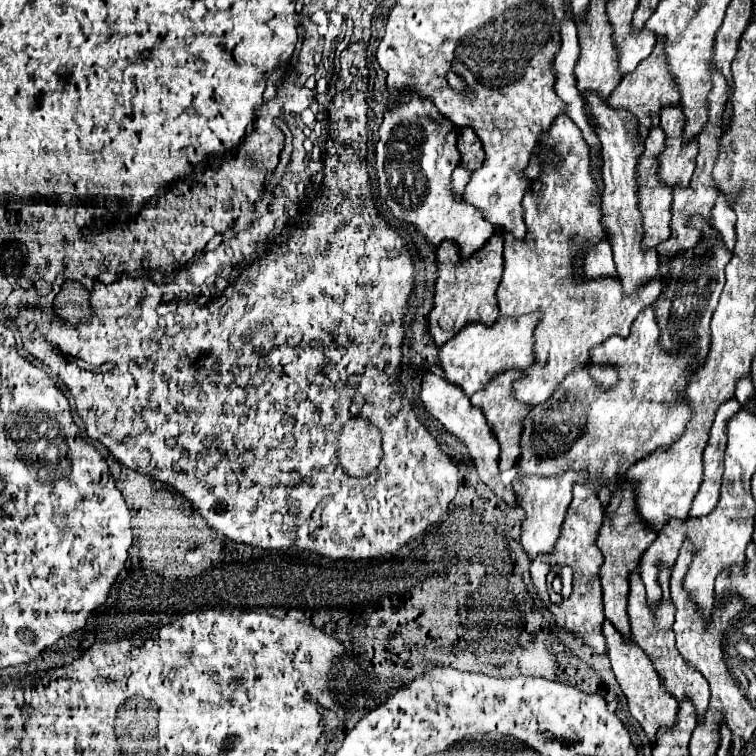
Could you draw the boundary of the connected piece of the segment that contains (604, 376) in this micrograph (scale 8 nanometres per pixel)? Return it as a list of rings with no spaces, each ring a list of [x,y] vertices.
[[[590,367],[590,375],[598,381],[602,387],[610,387],[616,383],[616,373],[612,367]]]

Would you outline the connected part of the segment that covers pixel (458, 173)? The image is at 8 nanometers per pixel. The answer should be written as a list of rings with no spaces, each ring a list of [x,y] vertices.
[[[456,167],[456,169],[454,169],[454,177],[452,177],[454,197],[460,197],[460,195],[462,195],[468,179],[470,179],[470,171],[466,171],[466,169],[462,169],[462,167]]]

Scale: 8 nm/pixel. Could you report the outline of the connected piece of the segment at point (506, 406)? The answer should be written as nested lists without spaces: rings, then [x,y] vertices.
[[[504,371],[504,373],[498,373],[494,375],[484,389],[476,391],[470,401],[482,409],[498,445],[500,445],[500,459],[498,459],[498,467],[500,471],[506,471],[506,469],[512,469],[516,465],[516,459],[520,455],[520,433],[522,433],[522,419],[524,415],[528,413],[528,405],[516,401],[512,397],[512,381],[520,377],[520,371]]]

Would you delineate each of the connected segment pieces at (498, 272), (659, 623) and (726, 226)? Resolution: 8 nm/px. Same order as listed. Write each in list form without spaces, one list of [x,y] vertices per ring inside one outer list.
[[[494,233],[490,241],[478,253],[474,253],[468,261],[462,261],[458,249],[452,241],[442,241],[436,249],[436,265],[438,277],[434,283],[434,307],[428,313],[428,335],[434,345],[444,345],[450,337],[454,337],[468,323],[484,323],[492,325],[498,319],[498,303],[496,303],[496,287],[502,279],[502,235]]]
[[[670,569],[660,571],[660,583],[662,583],[662,591],[664,591],[664,599],[658,607],[656,613],[650,613],[648,605],[646,605],[646,591],[644,591],[644,583],[638,577],[638,571],[632,571],[630,575],[630,597],[628,597],[628,617],[630,617],[630,625],[632,625],[632,635],[634,635],[634,643],[644,649],[646,655],[650,655],[652,665],[656,669],[656,673],[660,673],[662,685],[666,687],[666,691],[678,701],[686,701],[690,699],[690,703],[696,709],[696,715],[702,717],[702,713],[706,713],[706,705],[710,703],[710,687],[708,681],[690,665],[684,663],[684,659],[680,657],[676,645],[674,645],[674,633],[672,633],[672,623],[674,623],[674,603],[670,599],[670,591],[668,591],[668,579],[670,579]]]
[[[719,192],[716,203],[711,211],[712,224],[714,228],[722,235],[728,249],[732,252],[736,242],[736,215],[727,203],[726,197]]]

